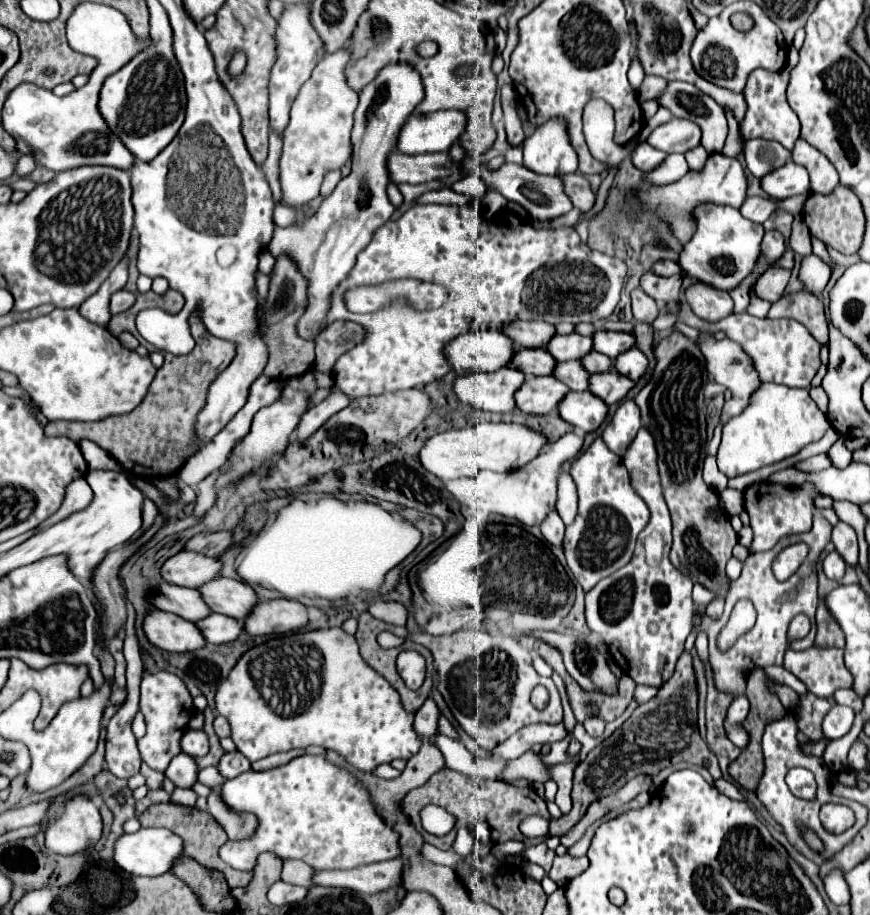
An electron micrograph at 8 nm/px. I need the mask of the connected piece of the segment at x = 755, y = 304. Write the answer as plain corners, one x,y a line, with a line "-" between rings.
751,296
751,304
749,304
747,312
749,312
749,314
753,314
753,316
757,316
757,318
765,318
765,316
767,316
767,312
769,312
769,308
771,308
771,304
769,302
759,300
759,298

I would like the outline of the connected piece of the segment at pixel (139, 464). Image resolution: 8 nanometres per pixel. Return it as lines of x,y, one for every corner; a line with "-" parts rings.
197,316
191,318
191,334
195,338
195,348
185,356
163,354
165,364
157,370
145,400
125,416
109,416
97,422
71,422
55,420
45,426
47,436
67,436
73,442
91,440
99,444
125,468
125,472
135,476
169,476
175,474
189,456
199,450
195,424
199,410
205,404
205,394
209,384
231,364
235,356
235,344
219,340
203,328

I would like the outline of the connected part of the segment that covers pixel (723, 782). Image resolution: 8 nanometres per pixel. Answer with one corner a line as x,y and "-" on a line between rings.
720,778
715,781
715,787
721,792
722,794
726,795
727,797
734,799
734,800
742,800
744,799
739,787
734,783
725,778

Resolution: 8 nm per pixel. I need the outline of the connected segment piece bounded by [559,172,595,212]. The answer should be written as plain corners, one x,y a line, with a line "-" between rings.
565,174
559,176
565,182
565,194
569,200
573,200
573,208
579,208
581,212
587,212
595,204
595,194
589,186
589,182
581,174

